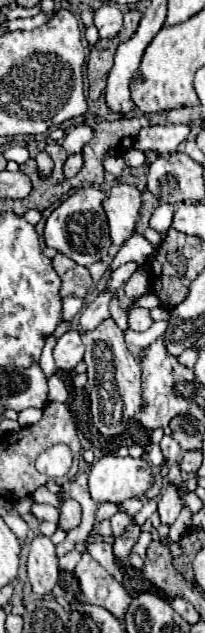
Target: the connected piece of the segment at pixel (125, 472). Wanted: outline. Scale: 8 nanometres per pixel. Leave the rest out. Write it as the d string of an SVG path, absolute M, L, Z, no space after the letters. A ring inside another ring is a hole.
M106 455L92 465L88 487L96 503L120 503L144 495L152 487L152 465L142 457Z

